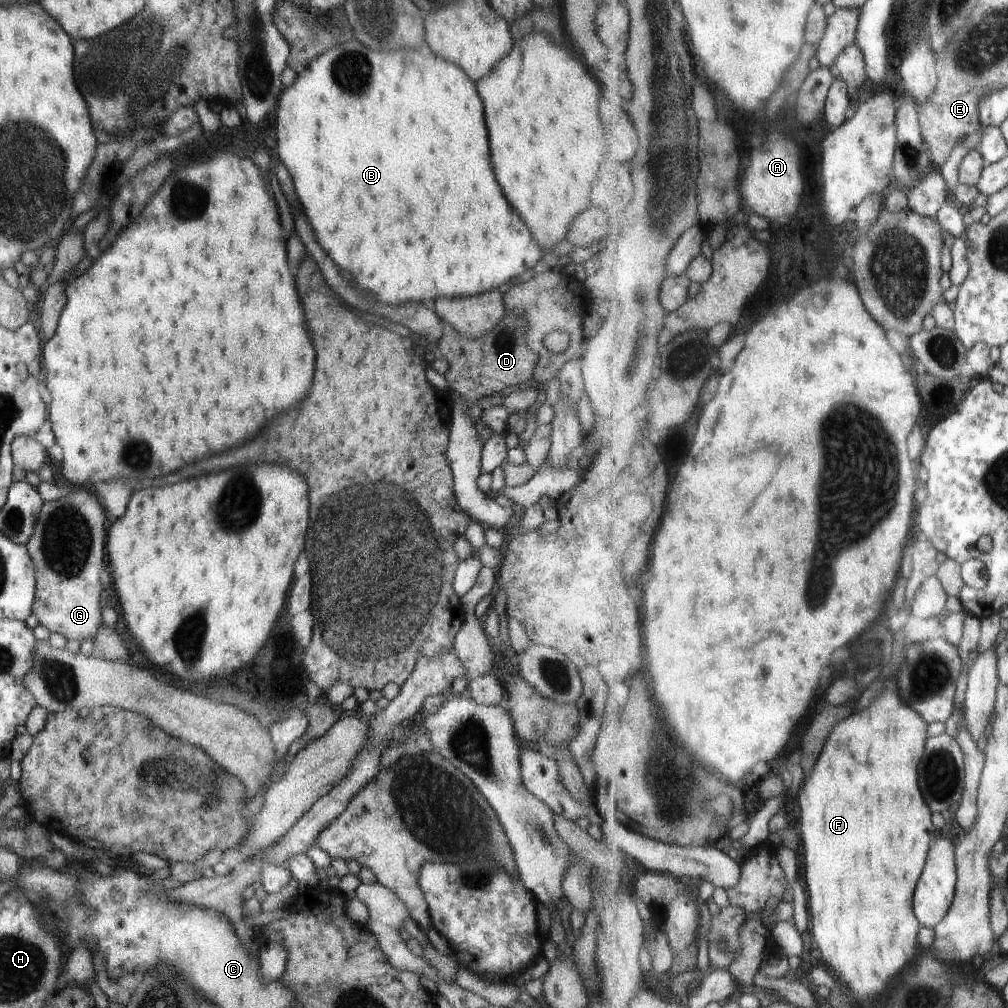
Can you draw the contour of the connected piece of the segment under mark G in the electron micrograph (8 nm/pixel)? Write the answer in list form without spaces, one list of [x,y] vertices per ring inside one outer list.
[[[77,487],[70,494],[42,506],[27,551],[32,559],[35,574],[36,596],[31,614],[50,632],[62,634],[66,640],[82,643],[94,640],[101,619],[100,575],[106,558],[106,516],[101,504]]]

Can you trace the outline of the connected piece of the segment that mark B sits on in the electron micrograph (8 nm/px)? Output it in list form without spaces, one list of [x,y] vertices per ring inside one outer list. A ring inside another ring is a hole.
[[[354,37],[352,40],[333,46],[324,54],[316,57],[300,73],[290,88],[281,92],[276,109],[276,142],[278,142],[278,158],[288,170],[298,202],[304,208],[304,214],[310,222],[314,236],[328,256],[350,276],[354,278],[362,292],[372,292],[382,304],[410,304],[410,302],[426,302],[436,298],[452,298],[452,296],[475,297],[494,289],[504,289],[516,280],[522,272],[536,266],[543,256],[541,248],[530,236],[526,224],[518,218],[518,214],[506,202],[488,154],[488,138],[482,114],[482,100],[476,94],[474,84],[466,78],[466,73],[451,62],[435,57],[424,46],[424,54],[410,50],[410,60],[404,60],[404,52],[374,52]]]

